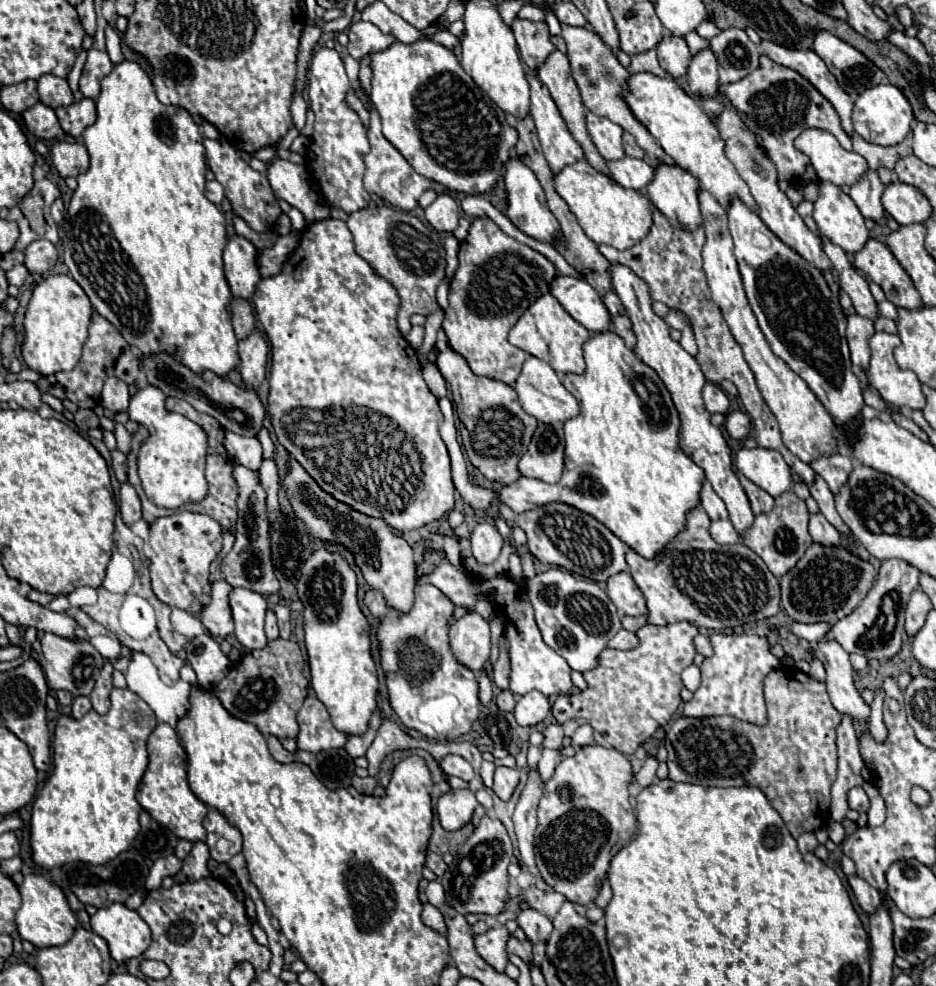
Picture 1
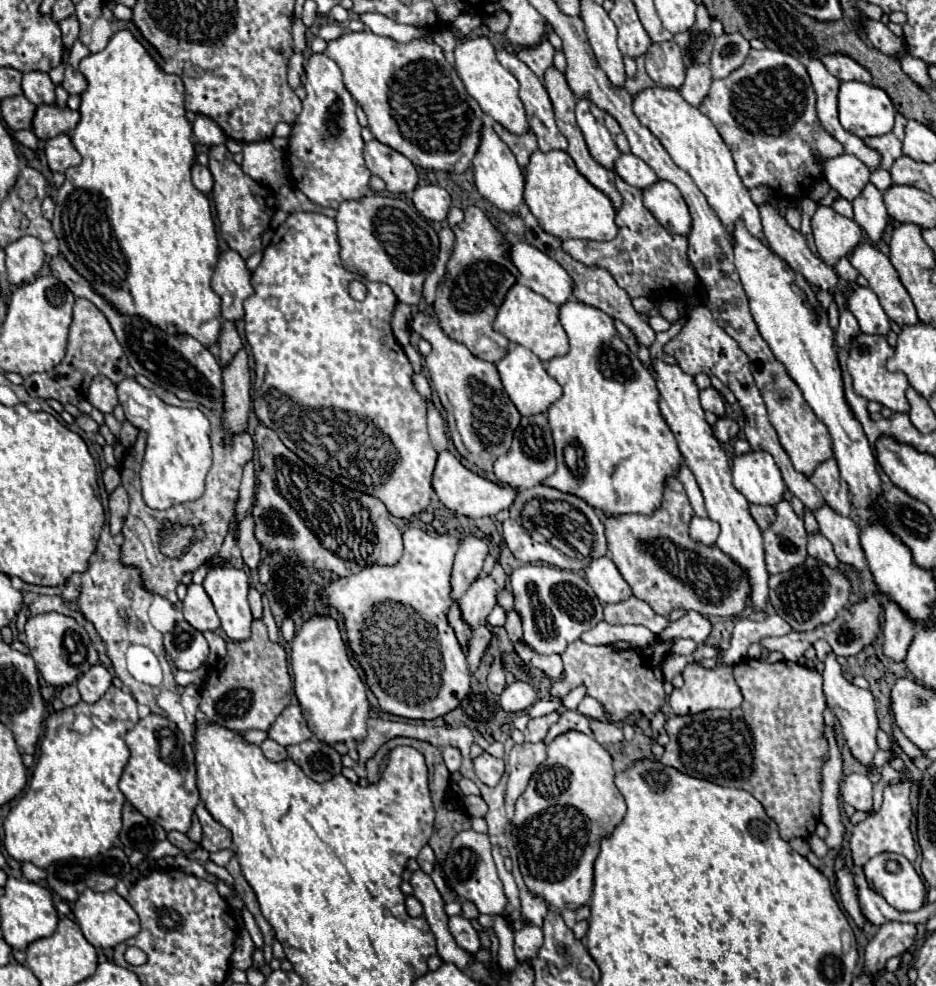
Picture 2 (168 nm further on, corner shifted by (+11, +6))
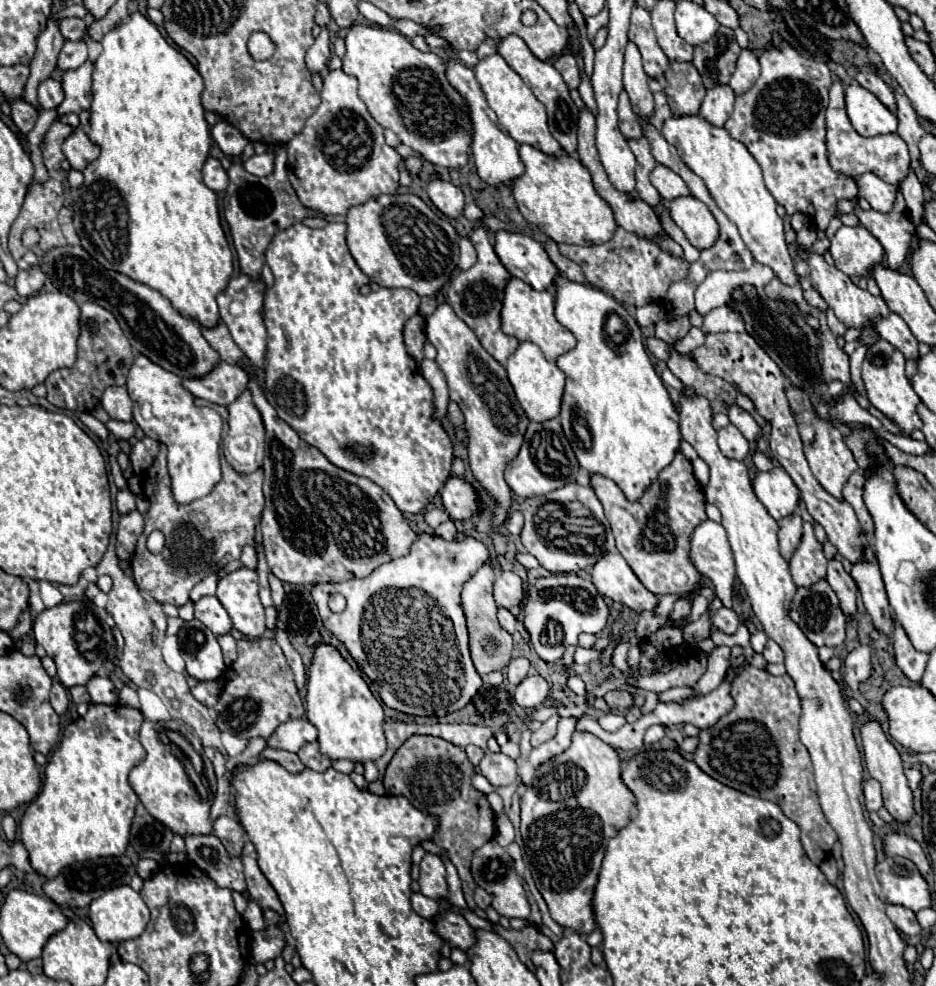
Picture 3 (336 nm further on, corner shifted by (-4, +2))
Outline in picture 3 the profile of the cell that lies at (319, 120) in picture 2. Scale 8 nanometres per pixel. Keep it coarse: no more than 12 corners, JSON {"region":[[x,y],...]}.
{"region":[[324,77],[286,143],[300,203],[326,215],[392,195],[404,157],[358,97]]}

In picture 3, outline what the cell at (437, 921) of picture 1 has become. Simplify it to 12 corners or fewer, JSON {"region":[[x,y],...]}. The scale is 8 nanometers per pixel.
{"region":[[412,893],[412,909],[432,919],[440,905],[422,893]]}

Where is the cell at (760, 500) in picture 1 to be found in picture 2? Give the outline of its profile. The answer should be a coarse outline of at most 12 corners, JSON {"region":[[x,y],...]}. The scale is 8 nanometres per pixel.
{"region":[[749,505],[759,529],[773,521],[771,505]]}

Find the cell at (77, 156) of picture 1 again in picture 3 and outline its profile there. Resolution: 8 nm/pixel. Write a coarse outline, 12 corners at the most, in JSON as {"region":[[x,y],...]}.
{"region":[[78,127],[64,141],[62,153],[72,169],[84,171],[100,149]]}

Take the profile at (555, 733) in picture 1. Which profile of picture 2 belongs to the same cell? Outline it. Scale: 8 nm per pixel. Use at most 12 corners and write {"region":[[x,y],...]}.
{"region":[[559,713],[531,719],[523,731],[527,743],[543,741]]}

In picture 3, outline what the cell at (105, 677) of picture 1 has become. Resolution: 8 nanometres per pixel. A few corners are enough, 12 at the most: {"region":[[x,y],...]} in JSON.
{"region":[[94,675],[86,687],[92,703],[116,705],[118,691],[108,677]]}

